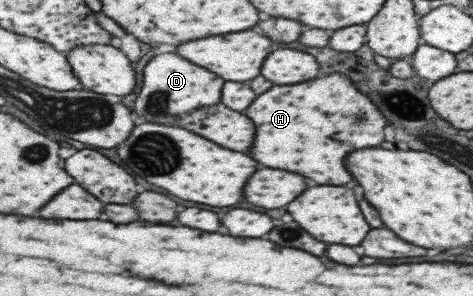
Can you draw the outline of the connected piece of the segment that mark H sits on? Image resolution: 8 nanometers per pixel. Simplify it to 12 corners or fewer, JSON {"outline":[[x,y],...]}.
{"outline":[[344,73],[272,87],[246,111],[254,159],[320,185],[386,141]]}

